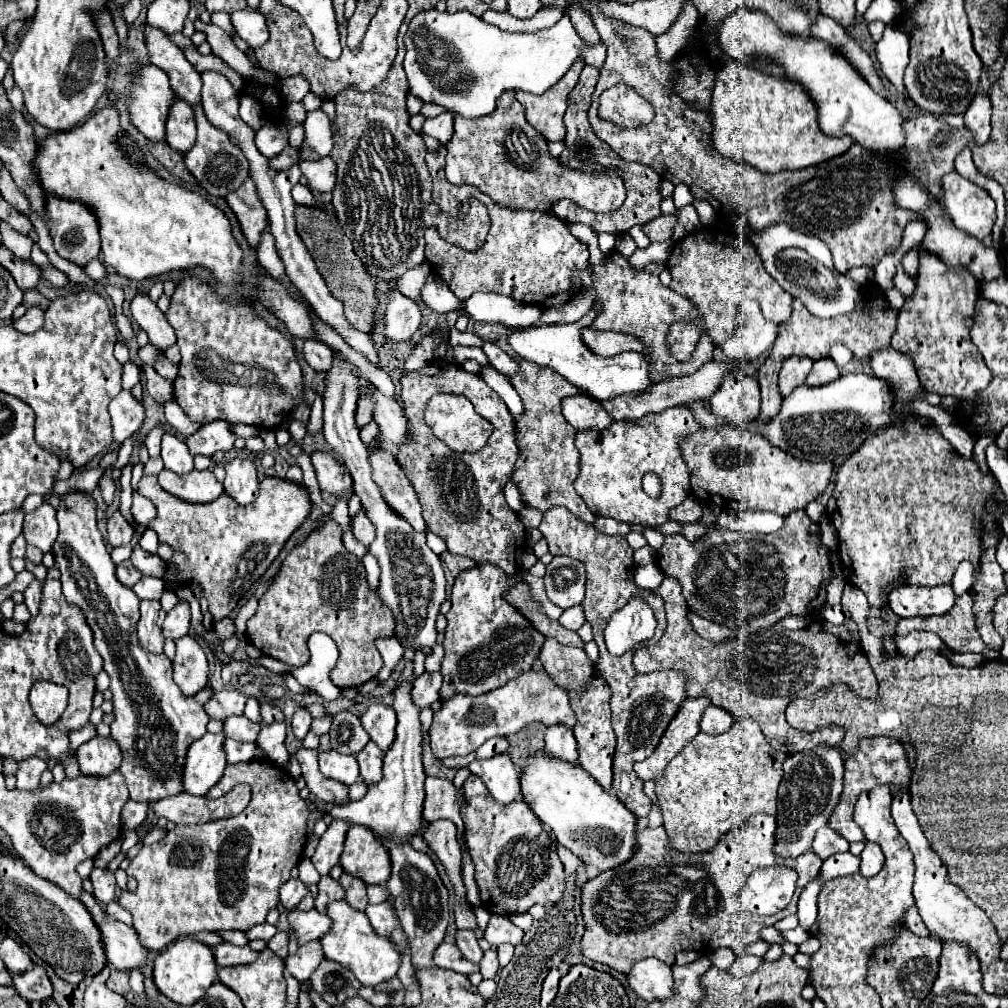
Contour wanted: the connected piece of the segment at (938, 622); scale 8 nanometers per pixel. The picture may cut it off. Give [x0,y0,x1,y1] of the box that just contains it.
[896,593,998,659]

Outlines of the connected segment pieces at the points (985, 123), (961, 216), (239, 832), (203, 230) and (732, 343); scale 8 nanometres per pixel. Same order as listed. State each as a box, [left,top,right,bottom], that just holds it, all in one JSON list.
[[964,95,992,145],[942,171,996,241],[118,761,310,951],[34,105,242,285],[720,303,778,363]]

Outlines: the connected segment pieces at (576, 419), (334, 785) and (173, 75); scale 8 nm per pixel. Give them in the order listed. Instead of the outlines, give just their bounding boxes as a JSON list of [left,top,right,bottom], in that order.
[[562,393,612,429],[296,749,350,805],[146,25,202,107]]

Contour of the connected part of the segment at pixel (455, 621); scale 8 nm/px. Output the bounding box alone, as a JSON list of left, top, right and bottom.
[440,563,546,699]

